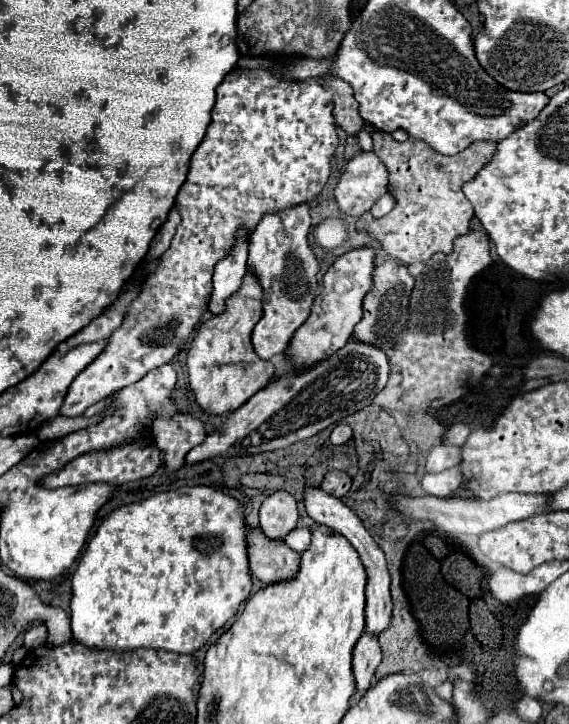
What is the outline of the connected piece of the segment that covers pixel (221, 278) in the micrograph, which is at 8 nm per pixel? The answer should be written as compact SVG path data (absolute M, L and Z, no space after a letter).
M240 236L236 248L216 266L214 292L208 304L212 314L224 312L226 300L242 286L242 278L246 274L246 258L248 258L248 238Z

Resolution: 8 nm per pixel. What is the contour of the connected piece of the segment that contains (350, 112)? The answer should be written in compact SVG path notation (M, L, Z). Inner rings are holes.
M324 78L324 84L334 92L334 118L336 124L348 134L358 136L358 132L366 126L358 114L358 104L352 96L352 88L340 78Z

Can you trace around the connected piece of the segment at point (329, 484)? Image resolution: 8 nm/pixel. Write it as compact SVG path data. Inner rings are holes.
M334 470L334 472L326 474L326 478L322 482L322 490L328 492L328 494L332 494L332 496L336 496L336 498L342 498L342 496L348 494L350 484L352 484L352 478L346 472Z

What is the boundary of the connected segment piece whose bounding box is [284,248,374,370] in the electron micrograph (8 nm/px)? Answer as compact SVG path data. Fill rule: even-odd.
M358 248L346 252L330 266L330 270L324 274L324 290L322 294L316 296L312 304L312 314L296 330L284 352L290 358L292 370L294 366L314 366L314 362L330 358L328 354L334 354L334 350L340 350L348 342L354 326L362 318L362 300L372 286L372 272L374 272L374 252L370 248Z

